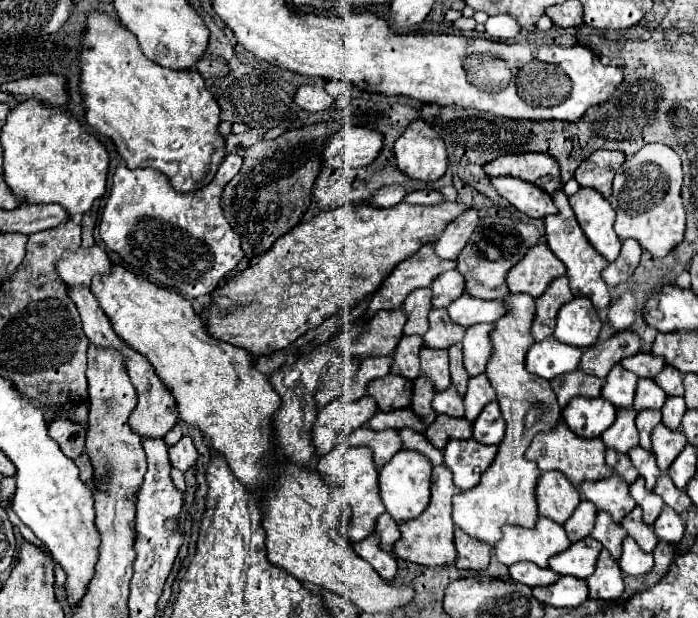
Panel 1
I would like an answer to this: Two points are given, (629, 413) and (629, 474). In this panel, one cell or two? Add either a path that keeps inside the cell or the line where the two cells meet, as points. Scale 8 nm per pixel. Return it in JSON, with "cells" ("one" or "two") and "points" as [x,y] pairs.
{"cells":"two","points":[[606,447],[615,449],[617,450],[617,452],[622,452],[623,454],[628,454]]}

